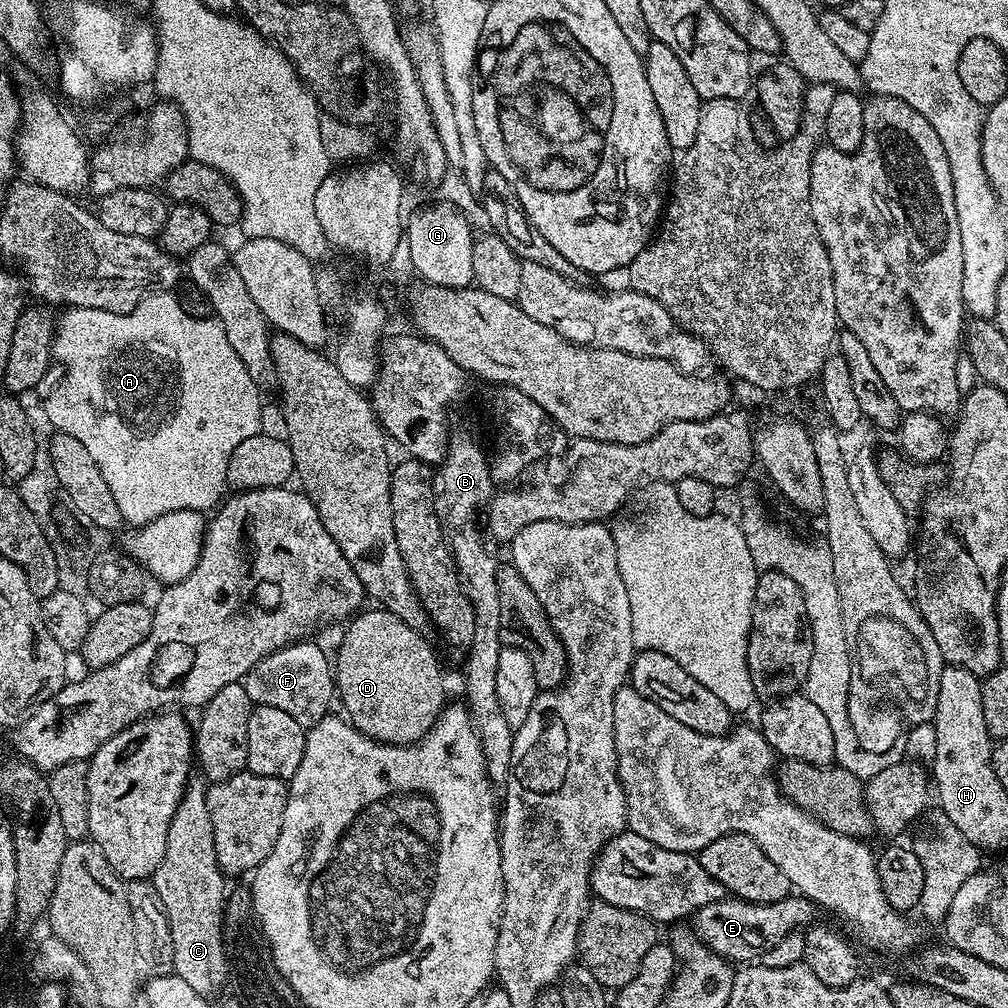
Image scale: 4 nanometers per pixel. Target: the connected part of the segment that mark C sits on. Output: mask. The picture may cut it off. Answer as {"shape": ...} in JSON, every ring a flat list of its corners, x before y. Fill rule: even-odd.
{"shape":[[192,778,184,797,178,802,178,810,174,810,174,818,170,822,170,834,166,834,166,854,158,866,158,870,150,877,156,887,158,898,164,907,164,913,170,926,172,939,172,971,186,986,194,986,199,996,212,998,216,988,220,988,228,980,229,953,224,947,224,880,225,873,218,866,218,854,214,854,214,822,210,822,210,806,206,806,206,784,203,779]]}

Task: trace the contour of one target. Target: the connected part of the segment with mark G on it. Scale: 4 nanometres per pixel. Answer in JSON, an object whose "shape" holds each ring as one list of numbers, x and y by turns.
{"shape":[[438,202,416,211,406,220,406,240,410,244,411,262,415,275,420,275,425,285,437,284,439,287,466,288,473,283,474,274,472,232,467,218,452,204]]}

